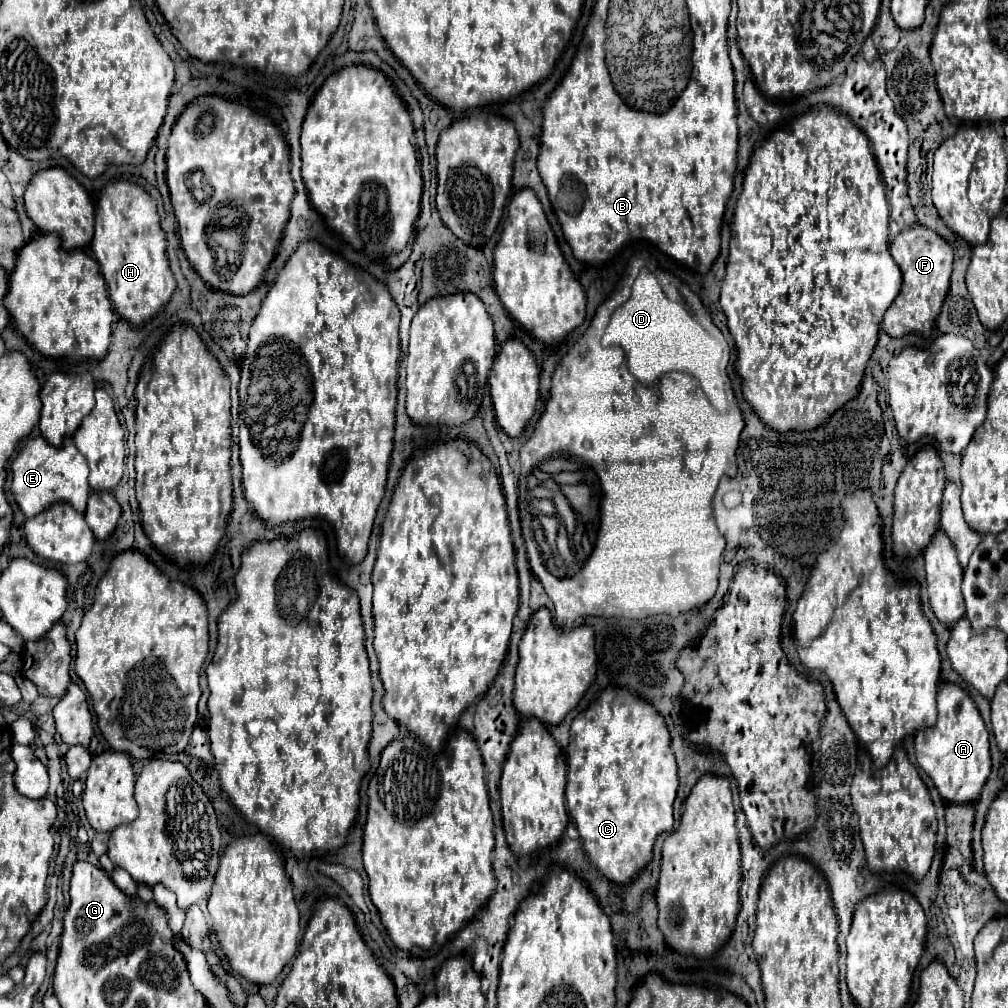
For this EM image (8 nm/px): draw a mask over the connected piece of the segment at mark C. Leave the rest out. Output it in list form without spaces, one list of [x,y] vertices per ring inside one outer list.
[[[606,688],[598,700],[594,704],[590,704],[584,712],[580,712],[570,726],[570,744],[568,744],[568,784],[566,784],[566,806],[568,806],[568,814],[574,820],[580,838],[584,840],[584,848],[586,854],[590,856],[592,864],[612,882],[616,884],[628,884],[650,860],[652,860],[652,846],[656,842],[656,838],[662,832],[670,832],[672,830],[672,804],[676,798],[676,790],[678,790],[678,776],[676,776],[676,760],[674,760],[674,752],[670,748],[670,732],[668,726],[662,718],[662,714],[652,706],[652,702],[640,698],[638,694],[632,694],[628,688]]]

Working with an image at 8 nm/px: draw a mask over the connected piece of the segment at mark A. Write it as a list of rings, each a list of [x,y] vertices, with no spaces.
[[[950,682],[938,684],[938,720],[934,726],[918,730],[914,744],[920,768],[932,778],[946,802],[962,804],[980,796],[980,790],[990,774],[990,744],[978,706],[966,690]]]

